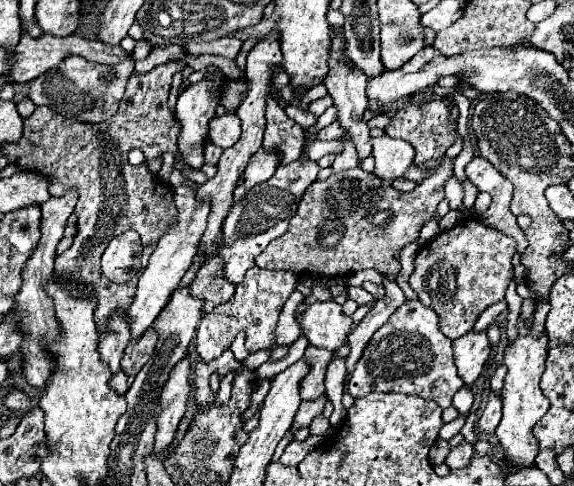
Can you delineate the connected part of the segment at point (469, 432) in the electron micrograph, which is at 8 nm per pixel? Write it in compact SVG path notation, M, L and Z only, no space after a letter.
M471 410L469 416L467 416L467 422L465 422L463 430L461 430L463 438L465 438L467 442L471 442L471 444L477 440L477 434L475 434L475 420L477 420L477 410Z

